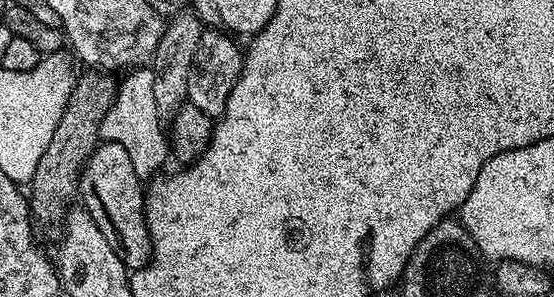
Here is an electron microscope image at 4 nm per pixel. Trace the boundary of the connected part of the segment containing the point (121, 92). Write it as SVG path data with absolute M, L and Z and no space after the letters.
M137 68L120 79L115 100L107 116L103 116L100 137L104 141L120 144L127 151L135 172L143 180L152 179L160 171L157 169L164 164L165 157L170 157L171 142L163 119L155 108L155 76L152 69Z

